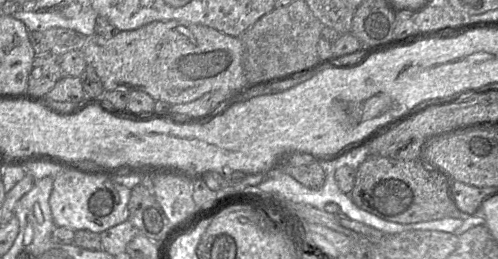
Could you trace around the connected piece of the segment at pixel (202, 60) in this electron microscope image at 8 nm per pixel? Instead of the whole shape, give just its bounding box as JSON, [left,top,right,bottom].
[81,20,248,105]

